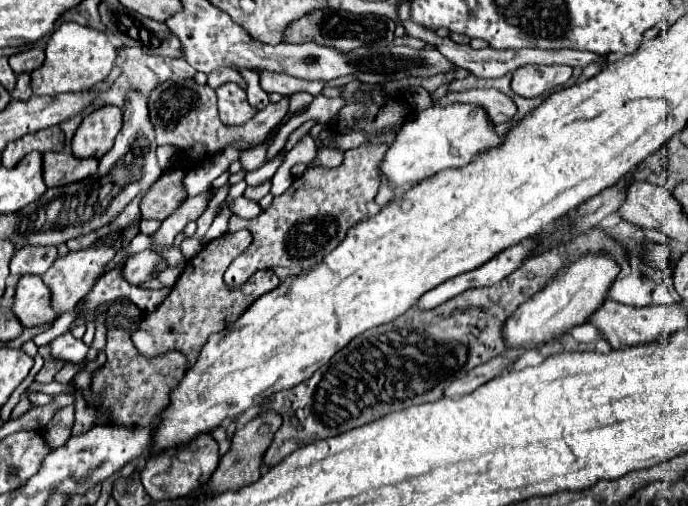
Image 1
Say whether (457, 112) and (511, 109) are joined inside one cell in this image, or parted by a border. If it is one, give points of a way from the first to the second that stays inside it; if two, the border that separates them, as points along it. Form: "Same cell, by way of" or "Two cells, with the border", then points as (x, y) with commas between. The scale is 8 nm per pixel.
Two cells, with the border (439, 104), (446, 106), (453, 102), (464, 102), (482, 106), (487, 111), (494, 125)

